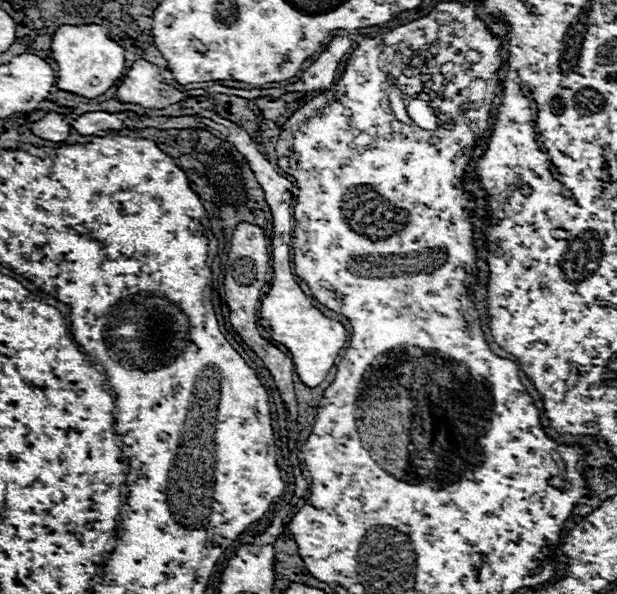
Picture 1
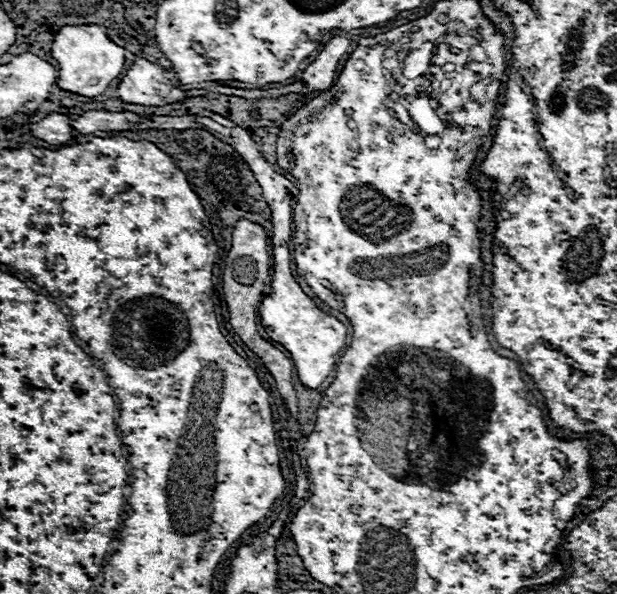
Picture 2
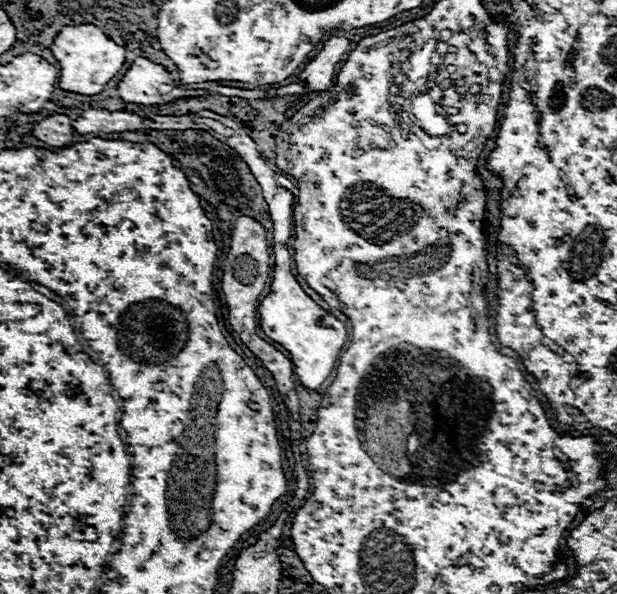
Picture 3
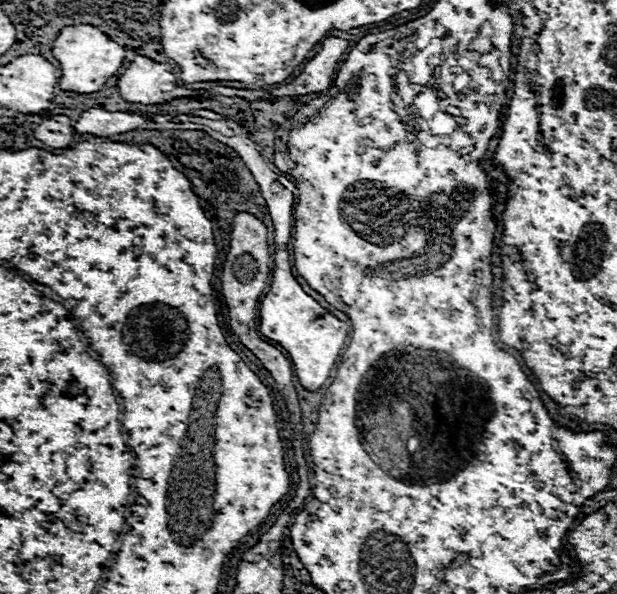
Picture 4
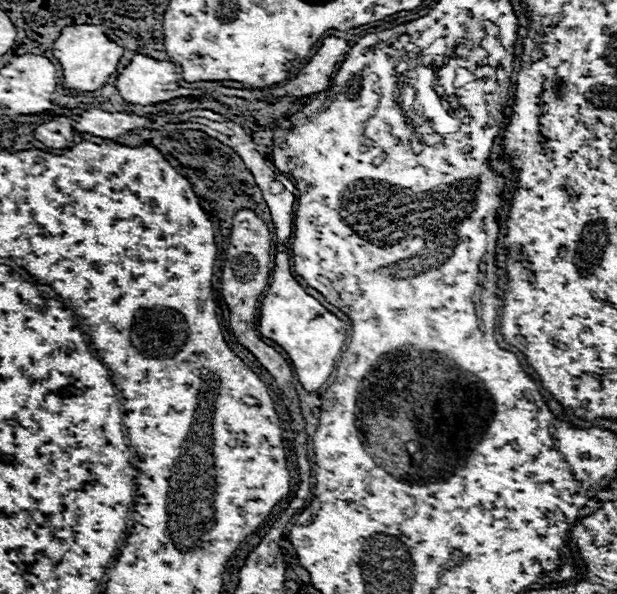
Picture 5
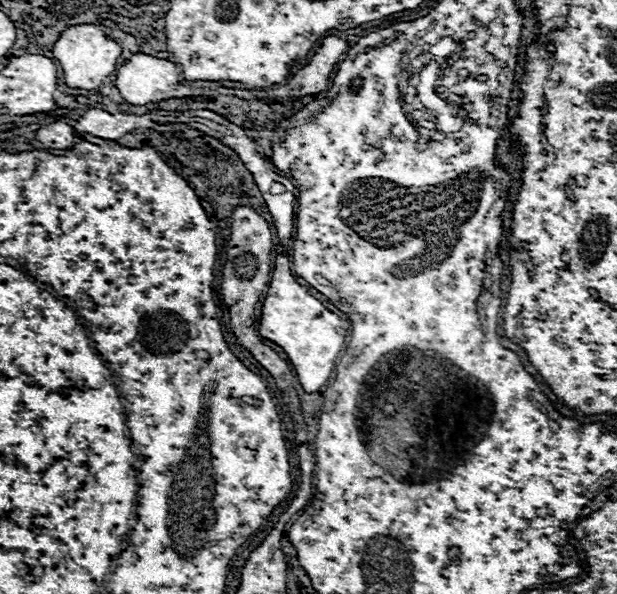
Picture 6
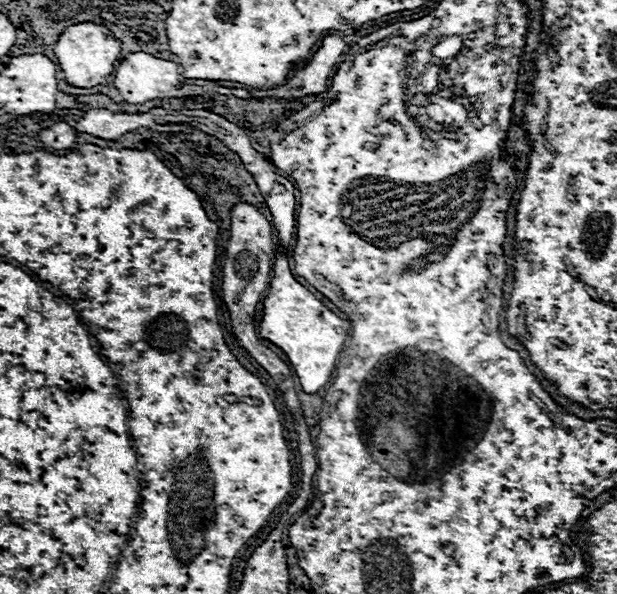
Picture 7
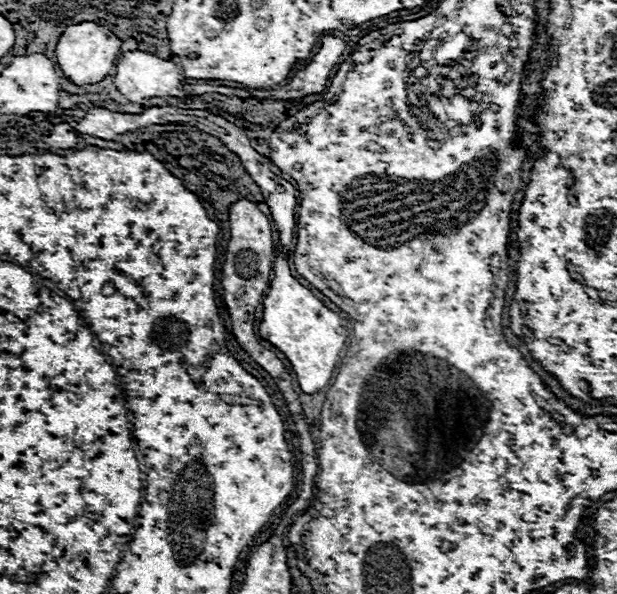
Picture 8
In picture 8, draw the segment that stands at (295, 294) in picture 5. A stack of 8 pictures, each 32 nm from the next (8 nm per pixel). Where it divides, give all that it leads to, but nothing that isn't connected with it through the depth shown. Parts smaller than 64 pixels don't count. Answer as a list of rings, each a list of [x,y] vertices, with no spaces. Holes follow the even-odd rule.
[[[284,258],[274,260],[274,278],[262,304],[264,304],[264,318],[260,322],[258,336],[284,352],[284,356],[292,364],[294,374],[298,376],[302,392],[316,394],[330,382],[340,350],[344,346],[346,336],[338,334],[336,330],[344,326],[340,316],[328,310],[306,286],[302,286],[290,274],[288,260]]]

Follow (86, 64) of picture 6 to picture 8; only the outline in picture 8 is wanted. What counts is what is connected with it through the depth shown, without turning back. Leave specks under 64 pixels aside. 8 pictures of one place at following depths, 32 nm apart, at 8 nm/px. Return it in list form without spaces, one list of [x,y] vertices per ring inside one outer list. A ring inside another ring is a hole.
[[[86,22],[86,24],[72,24],[70,28],[66,28],[56,44],[56,58],[58,58],[58,66],[62,68],[62,72],[66,74],[66,78],[70,82],[74,82],[76,86],[84,86],[84,84],[98,84],[100,80],[104,80],[108,74],[114,72],[114,64],[120,52],[120,40],[108,32],[108,28],[94,24],[94,22]]]

